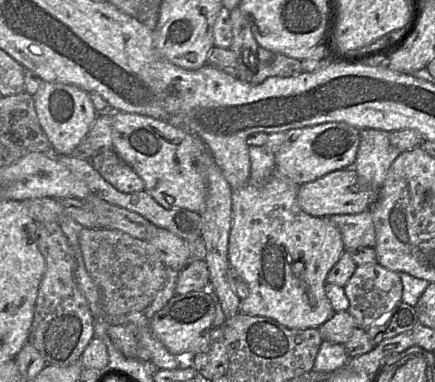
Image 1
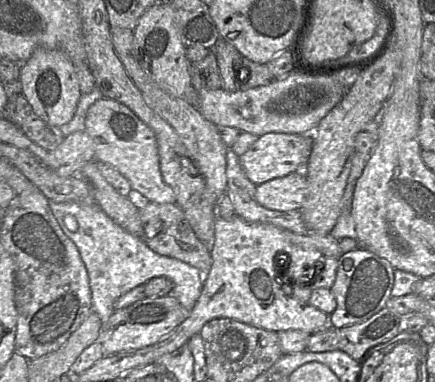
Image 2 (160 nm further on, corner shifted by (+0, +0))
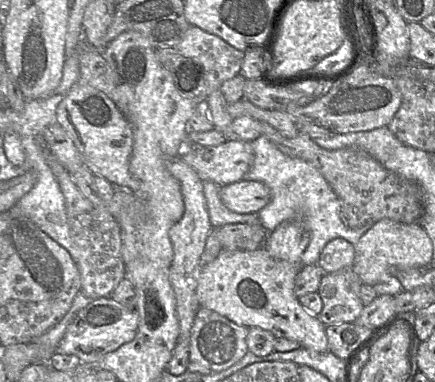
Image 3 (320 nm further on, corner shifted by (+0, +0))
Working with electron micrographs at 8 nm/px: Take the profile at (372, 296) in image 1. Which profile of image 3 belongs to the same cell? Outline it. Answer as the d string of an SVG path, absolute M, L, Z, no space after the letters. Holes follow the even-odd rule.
M353 268L325 273L318 293L323 300L323 309L318 315L324 325L354 322L364 303L359 297L362 282Z

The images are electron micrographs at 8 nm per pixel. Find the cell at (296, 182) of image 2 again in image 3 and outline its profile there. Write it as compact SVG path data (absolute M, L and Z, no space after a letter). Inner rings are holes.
M243 179L221 186L220 198L235 213L258 213L269 203L271 191L262 182Z

